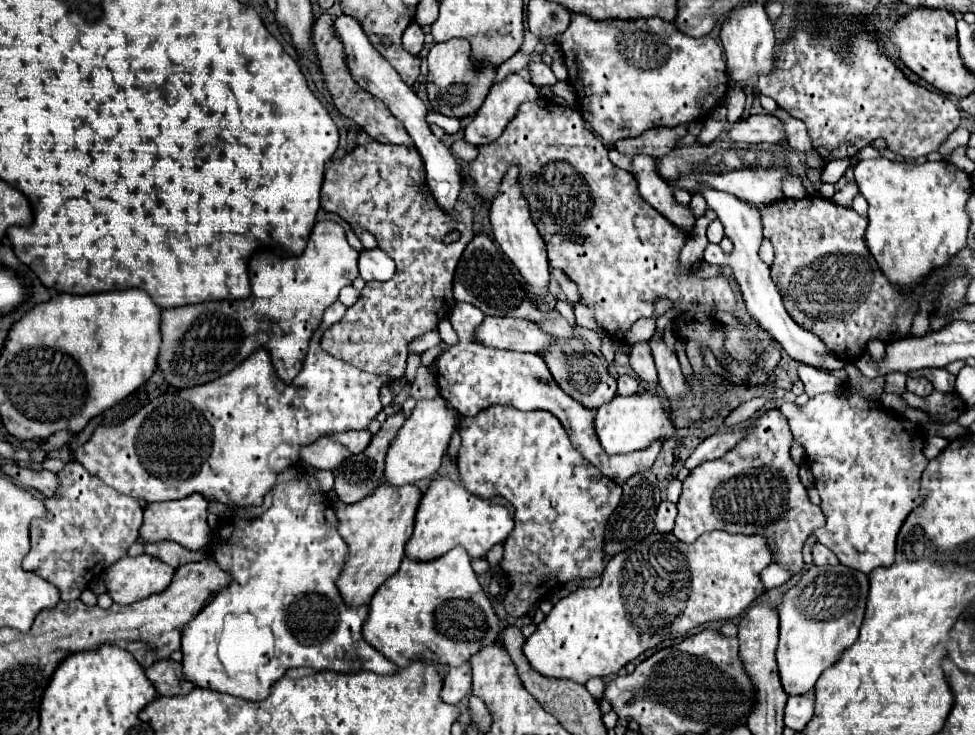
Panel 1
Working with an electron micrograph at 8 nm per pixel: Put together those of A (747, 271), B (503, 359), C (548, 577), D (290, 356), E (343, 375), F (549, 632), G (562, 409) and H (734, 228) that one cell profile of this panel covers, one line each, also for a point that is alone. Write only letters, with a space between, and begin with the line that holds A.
A H
B G
C
D
E
F

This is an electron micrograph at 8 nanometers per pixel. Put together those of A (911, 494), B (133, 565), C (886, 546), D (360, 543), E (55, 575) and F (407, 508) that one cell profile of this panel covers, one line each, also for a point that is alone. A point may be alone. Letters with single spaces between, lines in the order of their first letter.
A C
B
D F
E

